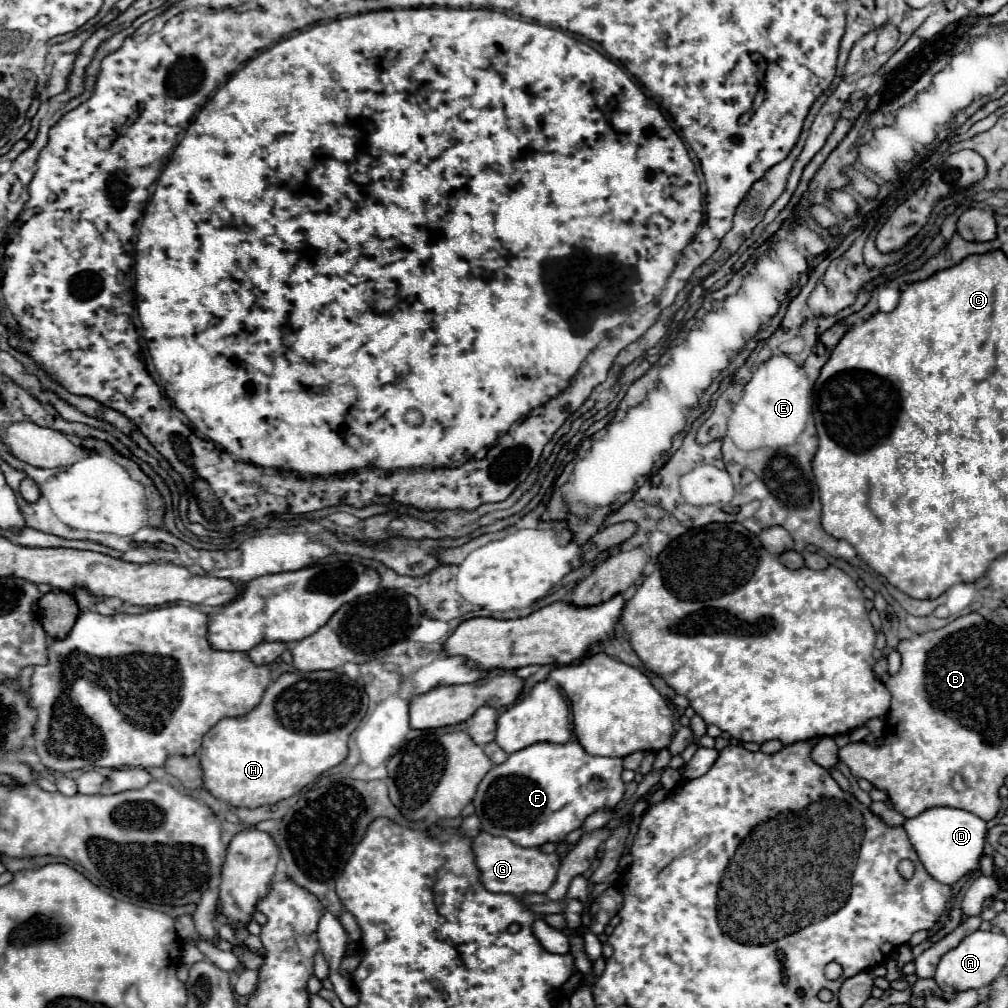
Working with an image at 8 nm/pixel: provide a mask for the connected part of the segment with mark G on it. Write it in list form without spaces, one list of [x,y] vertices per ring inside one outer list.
[[[481,831],[473,839],[475,863],[481,869],[481,881],[489,891],[495,893],[511,893],[511,895],[527,895],[527,893],[547,893],[547,889],[555,883],[557,871],[561,865],[561,857],[557,851],[543,853],[541,847],[521,847],[511,839],[501,835],[491,835]]]

